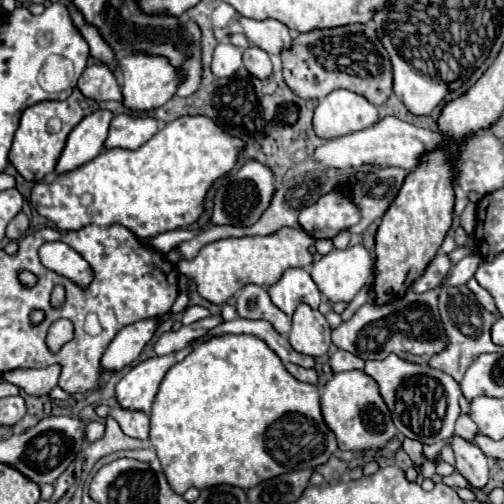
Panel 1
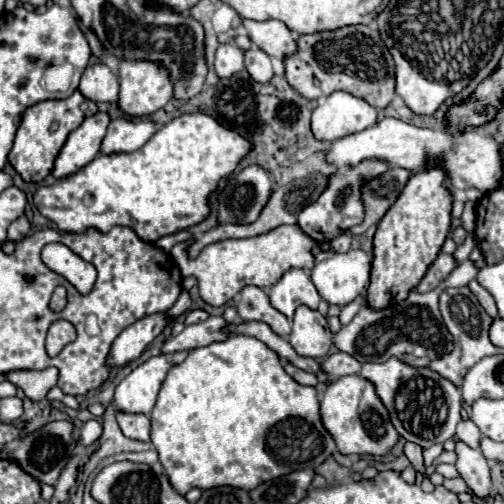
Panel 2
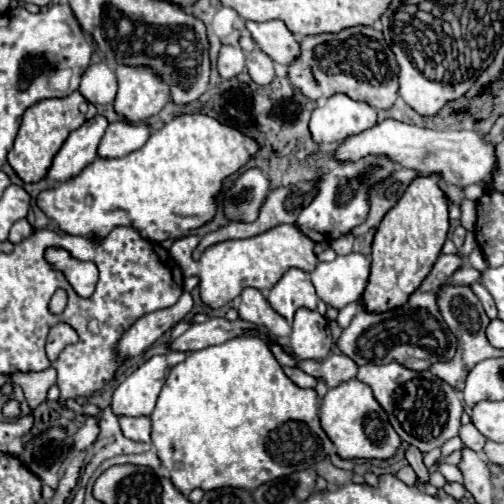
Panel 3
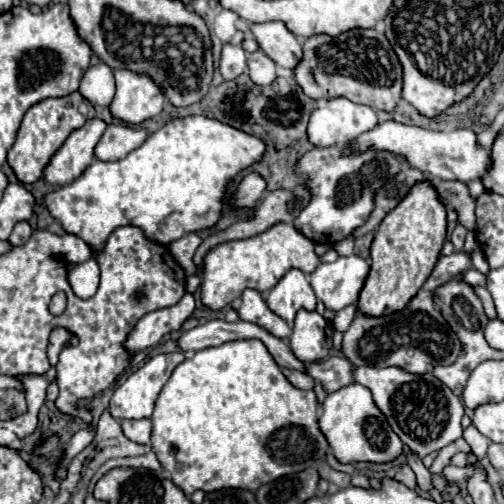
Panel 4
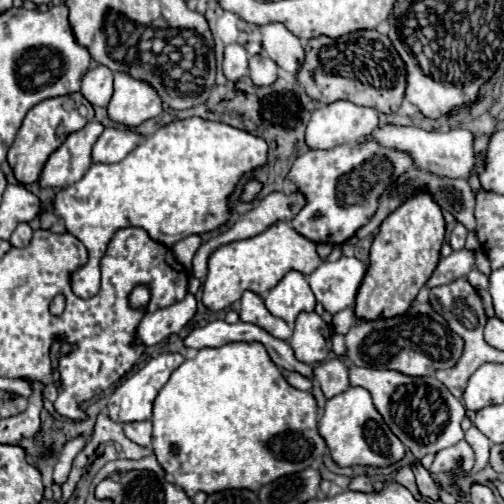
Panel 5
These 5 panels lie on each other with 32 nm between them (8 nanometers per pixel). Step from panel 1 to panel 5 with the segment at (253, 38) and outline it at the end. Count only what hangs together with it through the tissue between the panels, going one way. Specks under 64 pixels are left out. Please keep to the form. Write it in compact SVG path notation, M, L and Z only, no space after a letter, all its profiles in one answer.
M268 24L260 26L258 30L262 34L262 46L266 56L296 78L306 56L302 40L288 32L282 24Z

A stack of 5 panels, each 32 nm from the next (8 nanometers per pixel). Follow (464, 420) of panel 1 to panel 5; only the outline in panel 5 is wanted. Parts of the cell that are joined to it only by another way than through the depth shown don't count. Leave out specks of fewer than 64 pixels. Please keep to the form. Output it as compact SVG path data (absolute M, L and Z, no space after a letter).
M472 426L466 432L466 442L472 446L472 450L476 454L476 466L474 466L474 470L486 468L488 462L490 462L490 440L476 426Z

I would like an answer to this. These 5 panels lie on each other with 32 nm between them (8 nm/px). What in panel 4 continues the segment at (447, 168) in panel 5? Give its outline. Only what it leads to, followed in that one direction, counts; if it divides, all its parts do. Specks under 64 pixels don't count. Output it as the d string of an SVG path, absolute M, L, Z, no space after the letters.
M384 122L378 124L372 132L366 132L358 140L354 140L352 144L352 150L362 152L368 148L396 152L398 156L404 156L412 168L418 168L424 174L442 180L470 182L474 178L480 178L490 166L490 152L476 144L476 134L468 128L458 128L452 132L436 132L436 130L424 130L418 126L406 126L398 122Z

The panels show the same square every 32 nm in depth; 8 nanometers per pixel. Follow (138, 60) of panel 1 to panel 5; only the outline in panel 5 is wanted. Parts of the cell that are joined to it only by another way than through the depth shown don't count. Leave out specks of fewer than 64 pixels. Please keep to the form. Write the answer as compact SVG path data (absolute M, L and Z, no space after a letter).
M114 76L114 94L108 104L108 118L126 128L136 128L142 122L162 112L160 98L148 84L132 80L132 76Z

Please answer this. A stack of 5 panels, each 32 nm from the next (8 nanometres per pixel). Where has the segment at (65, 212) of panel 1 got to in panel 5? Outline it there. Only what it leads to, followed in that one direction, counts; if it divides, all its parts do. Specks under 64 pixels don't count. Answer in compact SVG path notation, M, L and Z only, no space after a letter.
M186 118L186 120L174 120L174 122L170 122L168 126L156 130L156 132L154 132L152 136L148 136L142 144L138 144L122 162L116 162L116 164L92 164L90 170L84 174L84 178L82 178L80 182L76 182L76 184L60 190L58 196L56 196L56 200L54 200L54 210L56 210L56 214L64 220L66 230L68 230L70 234L74 234L74 236L86 246L88 258L90 258L90 262L88 262L84 268L80 268L80 270L76 270L76 272L72 274L72 290L74 290L74 294L80 296L80 298L90 298L90 296L94 296L94 294L100 290L100 268L98 268L98 262L102 260L102 256L104 256L104 252L106 252L108 242L112 240L112 236L114 236L118 230L122 230L122 228L128 228L128 226L132 226L132 228L142 228L142 230L146 230L146 232L150 234L150 238L154 238L156 242L162 242L162 244L166 244L166 246L172 246L174 242L182 240L182 238L186 238L186 236L190 236L190 234L204 234L204 232L212 232L212 230L218 230L220 226L224 226L224 224L230 220L230 196L232 196L234 188L238 186L240 178L242 178L244 174L256 170L256 168L262 168L266 162L268 162L268 144L266 144L264 140L260 140L258 136L252 136L252 134L248 134L248 132L244 132L244 130L232 128L232 126L222 124L222 122L210 122L210 120L202 120L202 118Z

